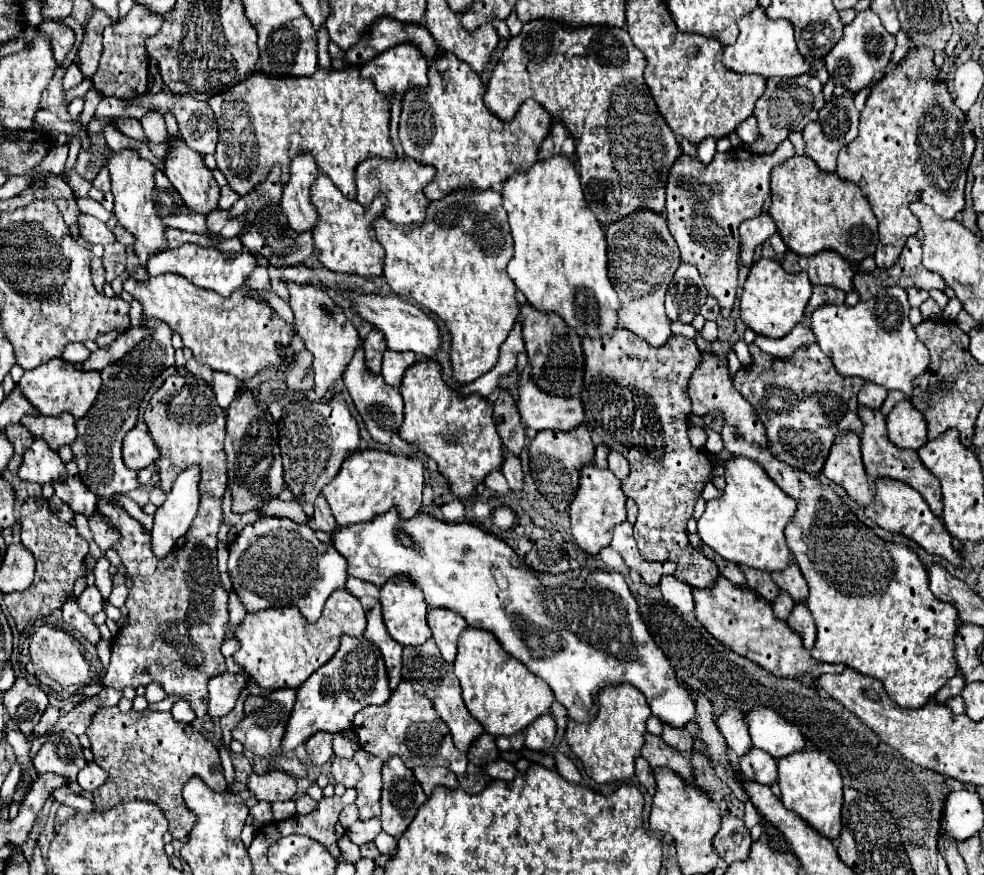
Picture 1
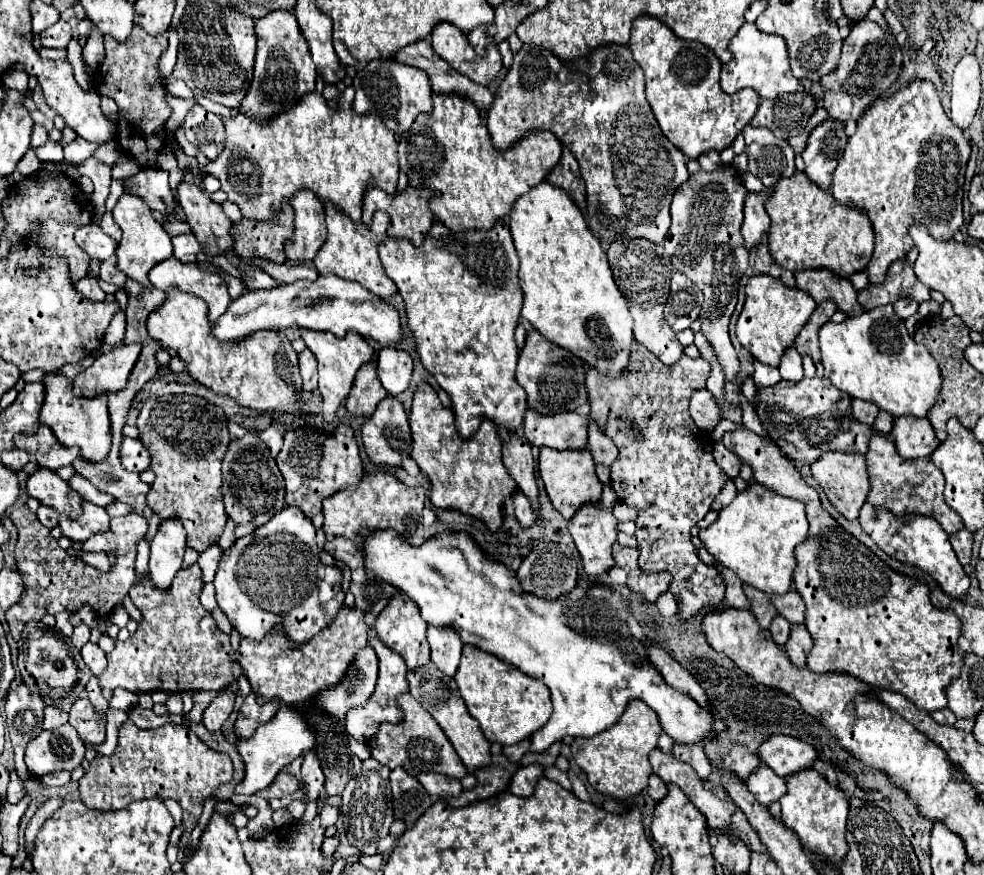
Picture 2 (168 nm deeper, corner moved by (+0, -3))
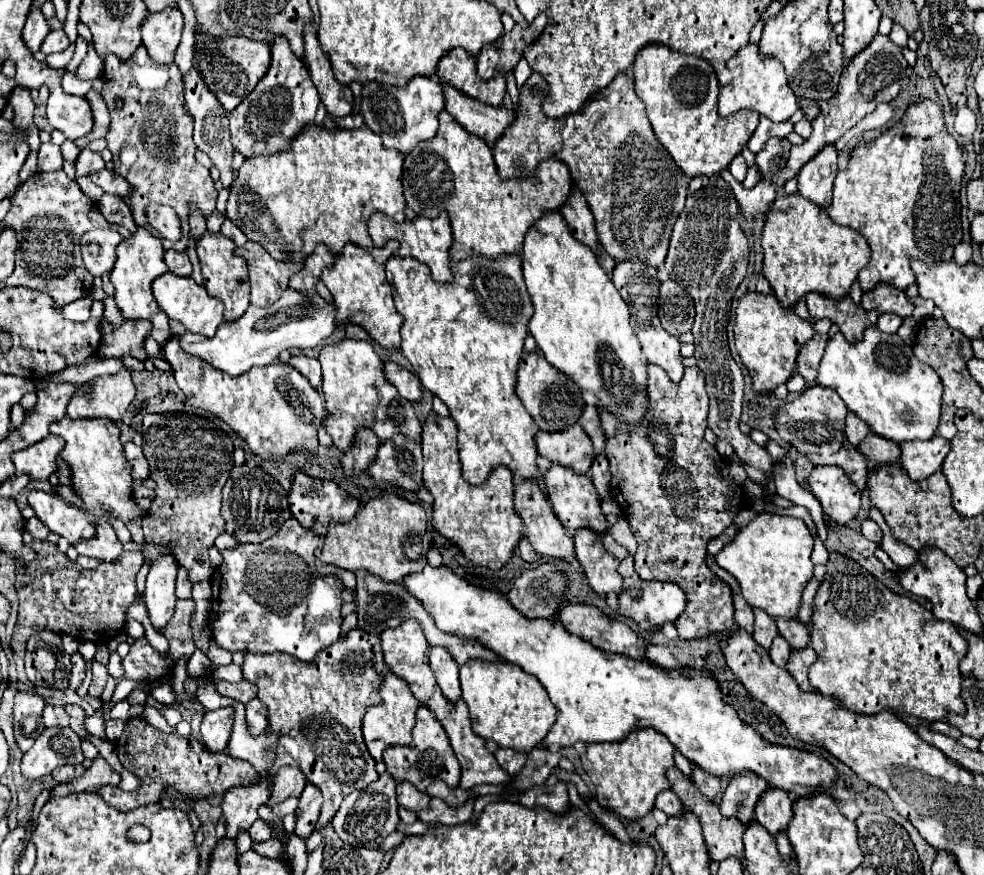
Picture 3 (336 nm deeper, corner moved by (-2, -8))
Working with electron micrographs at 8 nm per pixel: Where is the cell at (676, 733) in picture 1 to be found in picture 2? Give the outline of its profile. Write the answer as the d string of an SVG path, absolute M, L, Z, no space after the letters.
M676 743L674 745L674 757L692 765L702 781L708 779L712 767L710 767L710 761L708 761L708 757L706 757L706 753L702 751L700 745L680 745L680 743Z

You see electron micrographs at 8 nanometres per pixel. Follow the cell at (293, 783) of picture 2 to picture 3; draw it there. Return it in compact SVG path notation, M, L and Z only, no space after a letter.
M280 768L278 774L274 776L272 796L266 802L266 806L274 806L278 802L284 802L290 796L298 798L302 794L304 786L306 786L306 778L300 768Z

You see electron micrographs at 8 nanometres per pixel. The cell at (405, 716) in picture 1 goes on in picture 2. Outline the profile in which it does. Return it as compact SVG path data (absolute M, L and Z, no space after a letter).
M410 693L400 695L398 699L400 699L398 701L400 709L404 711L404 723L380 725L380 731L376 733L376 737L368 741L372 757L390 769L404 767L408 771L408 775L412 775L412 777L416 777L422 771L436 771L442 775L450 775L454 779L462 779L466 775L466 767L460 761L460 757L456 755L452 743L448 741L448 737L444 735L440 725L428 715L426 709L422 709L422 705Z

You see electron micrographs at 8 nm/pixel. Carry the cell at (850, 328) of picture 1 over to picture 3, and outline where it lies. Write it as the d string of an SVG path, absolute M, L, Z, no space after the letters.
M878 326L866 328L864 338L856 344L850 344L842 332L832 336L816 384L836 390L848 410L866 420L872 432L898 444L916 438L928 440L936 434L944 390L940 376L928 364L922 364L900 336L880 332Z

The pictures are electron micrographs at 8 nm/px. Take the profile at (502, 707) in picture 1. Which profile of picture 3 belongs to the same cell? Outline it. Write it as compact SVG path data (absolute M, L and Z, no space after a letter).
M478 658L468 660L460 668L460 684L462 700L468 704L474 732L484 740L494 740L500 748L530 752L544 740L556 722L556 708L544 692L544 686L520 666Z

